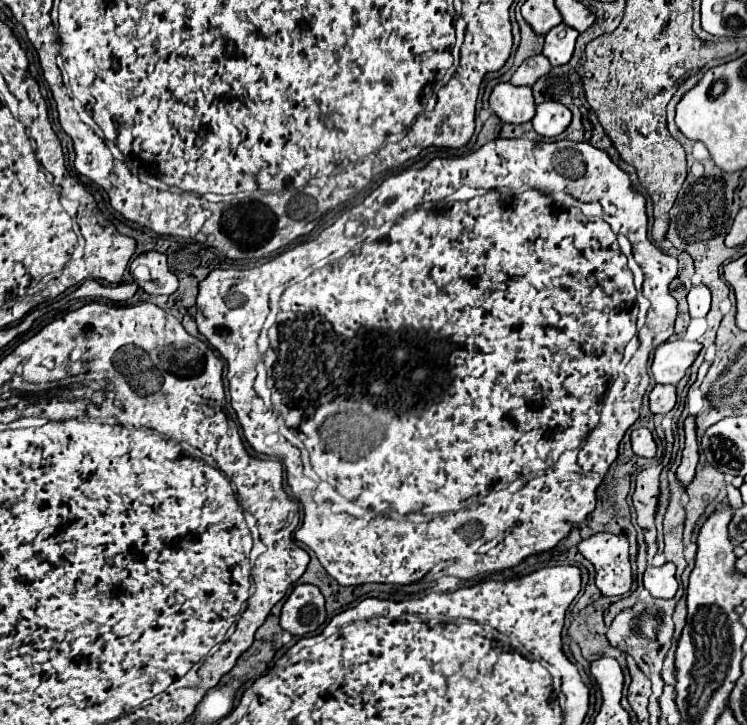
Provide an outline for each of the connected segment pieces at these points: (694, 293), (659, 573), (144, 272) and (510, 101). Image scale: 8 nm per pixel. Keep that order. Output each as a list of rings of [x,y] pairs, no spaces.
[[[696,286],[688,292],[688,312],[690,312],[690,318],[704,318],[710,310],[710,290],[706,286]]]
[[[670,562],[660,568],[648,566],[642,576],[642,584],[654,598],[674,598],[678,590],[678,582],[674,574],[676,574],[676,566]]]
[[[144,252],[130,264],[134,282],[148,294],[172,294],[178,288],[176,276],[168,270],[166,256],[160,252]]]
[[[500,82],[492,88],[490,108],[504,122],[510,122],[510,124],[528,122],[536,112],[532,88],[514,86],[510,82]]]

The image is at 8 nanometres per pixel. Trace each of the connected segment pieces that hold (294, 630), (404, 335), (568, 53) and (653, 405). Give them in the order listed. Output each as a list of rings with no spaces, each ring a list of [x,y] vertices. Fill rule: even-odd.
[[[298,584],[288,594],[282,614],[280,626],[294,636],[306,636],[314,632],[326,620],[324,596],[314,584]]]
[[[496,138],[496,140],[490,140],[490,142],[488,142],[488,144],[484,144],[484,146],[482,146],[482,148],[478,148],[478,150],[476,150],[476,152],[472,152],[472,154],[468,154],[468,156],[458,156],[458,158],[434,158],[434,160],[430,160],[430,162],[428,162],[428,164],[426,164],[426,166],[424,166],[424,168],[420,168],[420,170],[414,170],[414,168],[408,168],[408,170],[404,170],[404,172],[400,172],[400,174],[394,174],[394,176],[390,176],[390,178],[388,178],[388,180],[384,180],[384,182],[382,182],[382,184],[380,184],[380,186],[378,186],[378,188],[376,188],[376,190],[374,190],[374,192],[372,192],[372,194],[370,194],[370,196],[368,196],[368,198],[366,198],[366,200],[364,200],[364,202],[362,202],[362,204],[358,204],[358,206],[354,206],[354,208],[350,208],[350,210],[348,210],[348,212],[344,212],[344,214],[342,214],[342,216],[340,216],[340,218],[338,218],[338,220],[336,220],[336,222],[334,222],[334,224],[332,224],[332,226],[328,226],[328,228],[326,228],[326,230],[322,230],[322,234],[320,234],[320,236],[318,236],[318,238],[315,238],[315,239],[313,239],[313,240],[310,240],[310,241],[306,241],[306,242],[302,242],[302,243],[299,243],[299,244],[298,244],[298,245],[296,245],[296,246],[295,246],[295,247],[292,247],[292,248],[288,248],[288,249],[287,249],[287,250],[285,250],[285,251],[283,251],[283,252],[282,252],[282,254],[278,254],[278,256],[276,256],[276,258],[272,258],[272,260],[267,260],[267,261],[268,261],[268,262],[267,262],[267,261],[265,261],[265,262],[263,262],[263,263],[264,263],[264,264],[263,264],[263,263],[262,263],[262,264],[260,264],[260,263],[256,263],[256,264],[251,264],[251,265],[249,265],[249,266],[245,266],[245,267],[243,267],[243,268],[237,268],[237,267],[231,267],[231,268],[236,268],[236,269],[246,269],[246,268],[248,268],[248,270],[212,270],[212,272],[210,272],[210,274],[208,274],[208,276],[206,276],[206,278],[204,278],[204,280],[202,280],[202,282],[200,282],[200,284],[198,284],[198,298],[196,298],[196,308],[198,308],[198,310],[196,310],[196,324],[198,324],[198,332],[200,332],[200,334],[202,334],[202,336],[206,336],[206,340],[208,340],[208,342],[210,342],[210,344],[212,344],[212,346],[214,346],[214,348],[216,348],[216,350],[218,350],[218,352],[220,352],[220,356],[222,356],[222,358],[224,358],[224,360],[226,360],[226,364],[228,364],[228,374],[226,374],[226,378],[228,378],[228,386],[230,386],[230,398],[232,398],[232,400],[230,400],[230,404],[232,404],[232,408],[234,408],[234,410],[236,410],[236,416],[238,416],[238,422],[240,422],[240,426],[242,426],[242,432],[244,432],[244,438],[246,438],[246,442],[248,442],[248,444],[250,444],[250,448],[252,448],[252,450],[254,450],[254,452],[256,452],[256,454],[264,454],[264,456],[270,456],[270,458],[278,458],[278,460],[280,460],[280,462],[282,462],[282,464],[284,464],[284,468],[286,468],[286,476],[288,476],[288,486],[290,486],[290,490],[292,490],[292,494],[294,494],[294,498],[296,498],[296,500],[298,500],[298,502],[300,502],[300,504],[302,504],[302,508],[304,508],[304,522],[302,522],[302,526],[300,526],[300,530],[296,530],[296,532],[294,532],[294,538],[296,538],[296,542],[300,542],[300,544],[304,544],[304,546],[308,546],[308,548],[310,548],[310,550],[312,550],[312,552],[314,552],[314,554],[316,554],[316,556],[318,556],[318,560],[320,560],[320,564],[322,564],[322,566],[324,566],[324,570],[326,570],[326,572],[328,572],[328,574],[330,574],[330,576],[332,576],[332,578],[334,578],[334,580],[336,580],[336,582],[338,582],[338,584],[342,584],[342,586],[350,586],[350,584],[352,584],[352,586],[356,586],[356,584],[366,584],[366,582],[390,582],[390,584],[410,584],[410,582],[418,582],[418,581],[419,581],[419,580],[422,580],[422,578],[424,578],[424,576],[426,576],[426,582],[432,582],[432,580],[438,580],[438,578],[442,578],[442,576],[456,576],[456,578],[460,578],[460,580],[470,580],[470,578],[474,578],[474,576],[478,576],[478,574],[490,574],[490,572],[498,572],[498,570],[508,570],[508,568],[514,568],[514,566],[518,566],[518,564],[522,564],[522,562],[524,562],[524,560],[526,560],[526,558],[528,558],[528,556],[534,556],[534,554],[540,554],[540,552],[548,552],[548,550],[552,550],[552,548],[554,548],[554,546],[556,546],[556,544],[558,544],[558,542],[560,542],[560,540],[562,540],[562,538],[566,538],[566,536],[568,536],[568,534],[570,534],[570,532],[572,532],[572,528],[574,528],[574,526],[576,526],[576,524],[582,524],[582,522],[584,522],[584,520],[586,520],[586,518],[588,518],[588,516],[590,516],[590,512],[592,512],[592,510],[594,510],[594,506],[596,506],[596,488],[598,488],[598,486],[600,486],[600,482],[602,482],[602,478],[604,478],[604,474],[606,474],[606,472],[608,472],[608,468],[610,468],[610,464],[612,464],[612,462],[614,462],[614,460],[616,460],[616,456],[618,456],[618,444],[620,444],[620,440],[622,440],[622,438],[624,438],[624,434],[626,434],[626,430],[628,430],[628,428],[630,428],[630,426],[632,426],[632,424],[634,424],[634,422],[636,422],[636,418],[638,418],[638,416],[640,416],[640,412],[638,412],[638,410],[640,410],[640,404],[642,404],[642,396],[644,396],[644,392],[646,392],[646,388],[648,388],[648,372],[646,372],[646,362],[648,362],[648,358],[650,358],[650,354],[652,354],[652,352],[654,352],[654,350],[656,350],[656,346],[660,346],[660,344],[664,344],[664,342],[668,342],[668,338],[670,338],[670,336],[672,336],[672,334],[674,334],[674,320],[676,320],[676,300],[674,300],[674,298],[672,298],[672,296],[670,296],[670,294],[668,294],[668,284],[670,284],[670,282],[672,282],[672,280],[674,280],[674,278],[676,278],[676,272],[678,272],[678,260],[676,260],[676,258],[672,258],[672,256],[668,256],[668,254],[664,254],[664,252],[662,252],[662,250],[658,250],[658,248],[656,248],[656,246],[654,246],[654,244],[652,244],[652,242],[650,242],[650,240],[648,240],[648,234],[646,234],[646,232],[648,232],[648,230],[646,230],[646,210],[644,210],[644,196],[642,196],[642,194],[638,194],[638,192],[634,192],[634,190],[632,190],[632,186],[630,186],[630,178],[628,178],[628,174],[626,174],[626,172],[622,172],[622,170],[620,170],[620,168],[618,168],[618,166],[616,166],[616,164],[614,164],[614,162],[612,162],[612,160],[610,160],[610,156],[608,156],[608,154],[606,154],[606,152],[604,152],[604,150],[598,150],[598,148],[594,148],[594,146],[590,146],[590,144],[588,144],[588,142],[578,142],[578,144],[576,144],[576,142],[570,142],[570,140],[558,140],[558,142],[532,142],[532,140],[520,140],[520,138]],[[502,186],[510,186],[510,188],[516,188],[516,190],[518,190],[518,188],[521,188],[521,189],[520,189],[520,190],[519,190],[519,191],[513,191],[513,192],[514,192],[514,193],[521,193],[521,192],[522,192],[522,194],[512,194],[512,196],[502,196],[502,194],[500,194],[500,192],[499,192],[499,189],[500,189],[500,188],[502,188]],[[561,193],[566,193],[566,194],[567,194],[567,195],[569,195],[569,196],[570,196],[570,197],[569,197],[569,198],[568,198],[568,201],[567,201],[567,202],[568,202],[568,203],[566,203],[566,204],[567,204],[567,206],[566,206],[566,207],[564,207],[564,206],[558,206],[558,204],[556,204],[556,202],[554,202],[554,198],[552,198],[552,196],[548,196],[548,194],[552,194],[552,195],[553,195],[553,196],[554,196],[554,195],[556,195],[556,196],[558,196],[558,198],[559,198],[559,194],[561,194]],[[571,196],[574,196],[574,198],[576,198],[576,200],[580,200],[580,202],[600,202],[600,204],[602,204],[602,208],[597,208],[597,217],[599,217],[599,216],[608,216],[608,215],[609,215],[609,216],[617,216],[617,214],[618,214],[618,216],[620,216],[620,214],[624,214],[624,216],[632,216],[632,232],[624,232],[624,234],[626,234],[626,236],[624,236],[624,235],[619,235],[619,236],[617,236],[617,240],[618,240],[618,242],[616,242],[616,234],[614,234],[614,232],[612,232],[612,228],[610,228],[610,224],[608,224],[608,222],[604,222],[604,220],[600,220],[600,218],[590,218],[590,216],[584,216],[584,214],[582,214],[582,210],[580,210],[580,208],[579,208],[579,206],[578,206],[578,204],[577,204],[577,201],[576,201],[576,200],[575,200],[575,199],[574,199],[574,198],[573,198],[573,197],[571,197]],[[636,290],[637,290],[637,293],[638,293],[638,295],[637,295],[637,305],[638,305],[638,308],[639,308],[639,309],[638,309],[638,316],[637,316],[637,334],[636,334],[636,314],[634,314],[634,308],[632,308],[632,306],[636,306]],[[277,314],[278,314],[278,320],[276,320],[276,324],[274,324],[274,326],[272,326],[272,328],[270,328],[270,330],[268,330],[268,336],[270,336],[270,348],[268,348],[268,352],[266,352],[266,354],[264,354],[264,356],[262,356],[262,360],[261,360],[261,361],[260,361],[260,354],[258,354],[258,348],[256,348],[256,338],[258,338],[258,334],[260,334],[260,330],[262,330],[262,327],[263,327],[263,324],[264,324],[264,323],[265,323],[265,322],[266,322],[266,321],[267,321],[267,319],[271,319],[271,322],[272,322],[272,321],[274,321],[274,320],[275,320],[275,319],[274,319],[274,316],[275,316],[275,318],[276,318],[276,317],[277,317]],[[400,350],[406,350],[406,352],[408,352],[408,354],[406,354],[406,358],[404,358],[404,360],[398,360],[398,358],[396,358],[396,352],[400,352]],[[272,402],[274,402],[274,404],[282,404],[282,406],[286,406],[286,408],[290,408],[290,410],[292,410],[292,408],[298,408],[298,410],[300,410],[300,412],[296,412],[296,414],[288,414],[288,415],[289,415],[289,416],[288,416],[288,422],[280,422],[280,424],[282,424],[282,423],[283,423],[283,424],[282,424],[282,426],[281,426],[281,427],[280,427],[280,429],[279,429],[279,432],[280,432],[280,434],[278,434],[278,422],[276,422],[276,420],[278,420],[278,414],[276,414],[276,412],[272,412],[272,410],[270,410],[270,408],[271,408],[271,409],[273,409],[273,407],[272,407]],[[576,449],[579,449],[579,451],[580,451],[580,454],[578,454],[578,466],[580,466],[580,474],[576,474],[576,480],[554,480],[554,476],[552,476],[552,474],[554,474],[554,470],[552,470],[552,468],[550,468],[550,466],[552,466],[552,464],[554,464],[554,462],[556,462],[556,460],[558,460],[558,456],[560,456],[560,454],[562,454],[562,452],[566,452],[566,451],[571,451],[571,450],[576,450]],[[412,512],[418,512],[418,514],[446,514],[446,512],[454,512],[454,514],[446,514],[446,516],[438,516],[438,518],[432,518],[432,520],[430,520],[430,522],[426,522],[426,524],[412,524],[412,522],[410,522],[410,520],[409,520],[409,519],[408,519],[408,517],[407,517],[407,516],[408,516],[408,514],[412,514]]]
[[[562,22],[562,24],[554,26],[546,34],[546,42],[544,42],[542,54],[550,60],[552,66],[562,66],[562,64],[566,64],[572,58],[576,38],[578,38],[578,30],[566,26]]]
[[[656,384],[650,392],[650,410],[652,414],[668,414],[676,404],[676,388]]]

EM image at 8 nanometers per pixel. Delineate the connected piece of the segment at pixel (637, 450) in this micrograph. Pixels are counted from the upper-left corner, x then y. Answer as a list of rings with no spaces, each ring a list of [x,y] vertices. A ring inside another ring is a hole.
[[[638,428],[632,432],[632,450],[636,456],[642,456],[642,458],[654,458],[656,454],[656,442],[650,434],[648,428]]]

